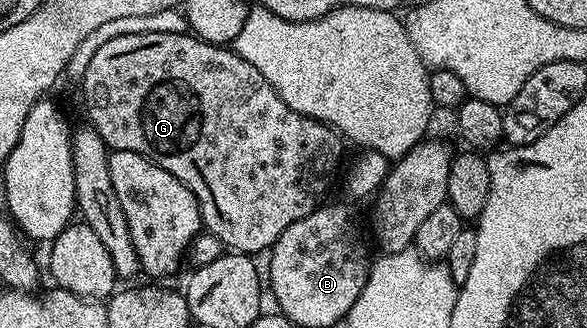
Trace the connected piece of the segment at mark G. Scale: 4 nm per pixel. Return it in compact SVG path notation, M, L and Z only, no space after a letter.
M137 31L134 35L117 35L114 39L99 44L85 67L85 76L81 79L81 91L85 94L85 111L89 114L88 122L97 130L99 137L103 137L110 152L139 153L155 165L159 165L159 169L167 169L171 177L183 181L183 185L191 189L199 205L204 230L219 237L219 241L230 252L268 252L283 233L283 229L287 229L287 225L295 225L295 221L307 217L326 198L325 190L328 189L329 182L337 171L337 162L341 159L342 136L326 123L315 121L303 113L295 113L295 109L291 109L287 101L279 97L279 93L269 84L267 77L263 77L263 73L259 73L259 69L255 69L251 61L243 61L243 57L239 57L236 51L220 43L208 43L198 39L192 33L184 34L180 35L177 31Z

